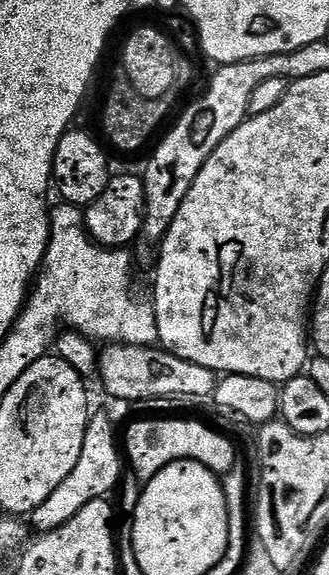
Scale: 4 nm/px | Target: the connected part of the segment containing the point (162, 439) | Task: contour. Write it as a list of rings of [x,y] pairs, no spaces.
[[[159,417],[156,421],[135,421],[127,429],[127,451],[125,447],[125,457],[135,468],[134,476],[140,482],[146,483],[151,480],[157,471],[161,471],[169,463],[174,461],[196,461],[205,468],[212,469],[216,475],[225,475],[230,469],[236,468],[235,445],[223,433],[218,433],[215,429],[210,429],[203,421],[186,421],[183,417]]]

